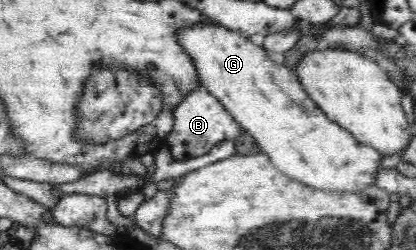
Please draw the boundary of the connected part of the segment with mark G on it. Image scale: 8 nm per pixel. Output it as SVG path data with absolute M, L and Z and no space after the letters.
M209 27L189 29L183 36L183 45L197 62L203 86L220 99L242 124L248 139L255 141L285 176L293 176L293 180L311 188L339 195L367 192L377 185L383 172L383 155L373 147L360 143L344 126L329 118L305 90L297 71L271 60L262 45L239 35L237 31Z

